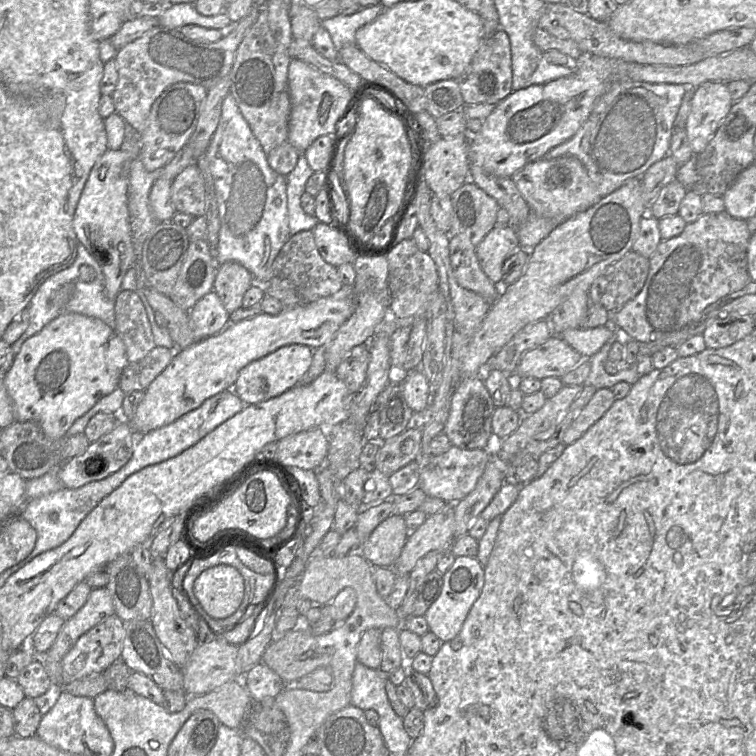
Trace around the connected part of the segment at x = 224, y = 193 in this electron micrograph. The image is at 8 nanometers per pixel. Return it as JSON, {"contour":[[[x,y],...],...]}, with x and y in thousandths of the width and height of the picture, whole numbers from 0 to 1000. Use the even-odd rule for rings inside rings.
{"contour":[[[304,123],[295,132],[288,167],[272,205],[291,290],[284,347],[287,351],[302,345],[317,348],[333,362],[339,374],[351,378],[361,368],[364,341],[385,312],[378,233],[356,220],[353,205]]]}

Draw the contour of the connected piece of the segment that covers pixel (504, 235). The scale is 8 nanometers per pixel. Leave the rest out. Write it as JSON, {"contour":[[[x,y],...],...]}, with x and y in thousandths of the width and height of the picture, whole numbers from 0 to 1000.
{"contour":[[[656,298],[630,325],[634,349],[652,374],[672,362],[668,356],[676,354],[680,347],[671,343],[677,343],[687,327],[683,303],[676,298]]]}

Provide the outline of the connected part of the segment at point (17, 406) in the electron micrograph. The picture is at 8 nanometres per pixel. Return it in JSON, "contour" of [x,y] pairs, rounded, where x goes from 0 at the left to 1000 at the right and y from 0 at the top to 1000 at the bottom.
{"contour":[[[104,414],[81,415],[30,454],[4,499],[16,530],[19,554],[21,558],[48,558],[63,579],[77,582],[103,553],[156,512],[168,481],[165,455],[149,434],[130,421]]]}

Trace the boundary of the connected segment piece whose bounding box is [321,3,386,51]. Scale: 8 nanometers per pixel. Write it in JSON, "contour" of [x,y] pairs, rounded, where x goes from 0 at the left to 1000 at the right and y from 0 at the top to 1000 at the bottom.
{"contour":[[[503,4],[479,11],[466,20],[446,20],[430,25],[425,33],[435,42],[446,67],[458,60],[471,58],[470,44],[479,34],[496,26],[511,11]]]}

